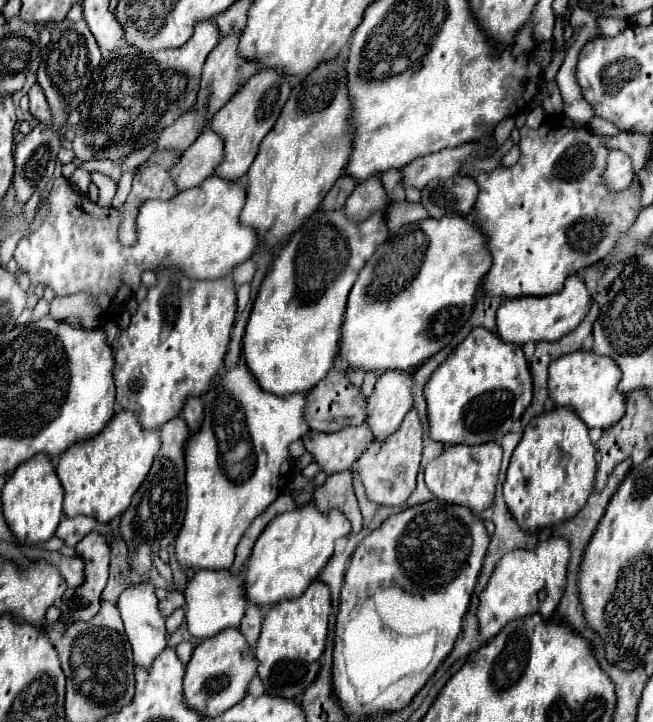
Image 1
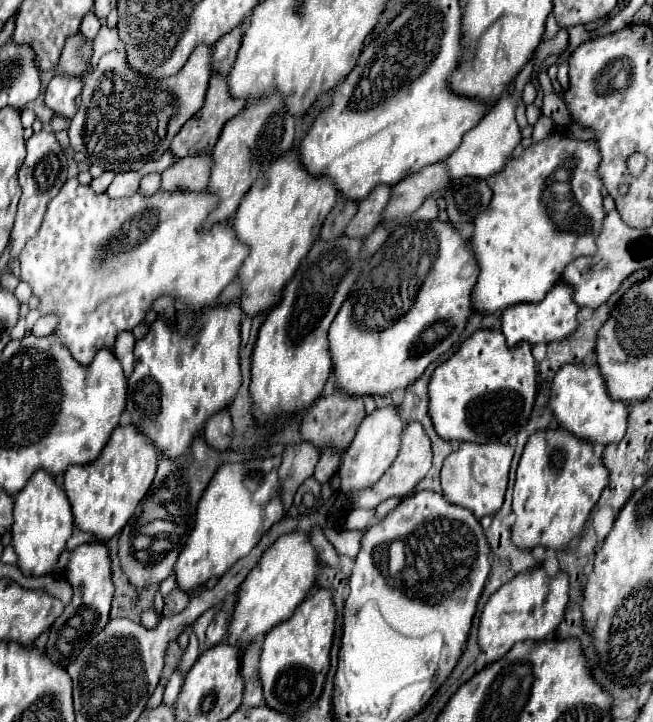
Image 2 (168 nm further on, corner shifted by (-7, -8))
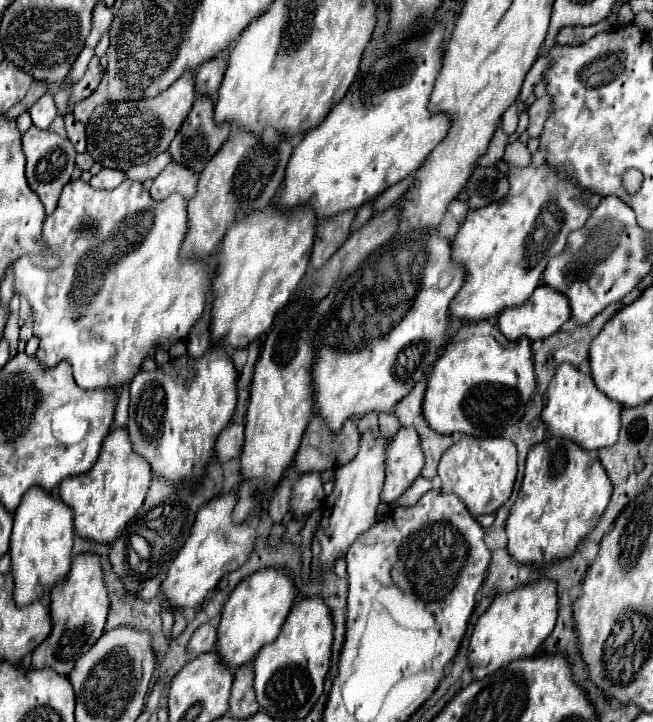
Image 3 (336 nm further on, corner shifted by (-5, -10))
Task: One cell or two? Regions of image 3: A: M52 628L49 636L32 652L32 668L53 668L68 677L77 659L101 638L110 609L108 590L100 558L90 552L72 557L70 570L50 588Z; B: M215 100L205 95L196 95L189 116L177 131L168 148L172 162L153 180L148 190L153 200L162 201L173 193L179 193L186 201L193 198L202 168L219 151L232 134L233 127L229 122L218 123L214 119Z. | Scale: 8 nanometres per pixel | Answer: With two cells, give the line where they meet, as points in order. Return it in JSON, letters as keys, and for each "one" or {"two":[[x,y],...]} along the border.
{"A":"one","B":{"two":[[172,161],[190,167],[199,173]]}}

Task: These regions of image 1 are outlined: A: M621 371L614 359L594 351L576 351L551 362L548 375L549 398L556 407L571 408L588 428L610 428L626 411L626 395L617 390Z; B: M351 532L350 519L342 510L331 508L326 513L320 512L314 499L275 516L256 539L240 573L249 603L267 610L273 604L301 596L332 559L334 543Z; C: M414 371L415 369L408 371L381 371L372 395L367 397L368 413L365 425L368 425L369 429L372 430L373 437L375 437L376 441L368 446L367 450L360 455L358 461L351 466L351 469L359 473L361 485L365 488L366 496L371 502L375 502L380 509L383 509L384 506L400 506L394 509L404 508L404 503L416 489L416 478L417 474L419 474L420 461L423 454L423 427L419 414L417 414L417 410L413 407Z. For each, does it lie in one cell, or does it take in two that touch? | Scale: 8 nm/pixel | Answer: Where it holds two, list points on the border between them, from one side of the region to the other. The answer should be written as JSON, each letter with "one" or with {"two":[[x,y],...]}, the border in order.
{"A":"one","B":"one","C":{"two":[[413,407],[403,416],[394,432],[390,433],[383,440],[376,440]]}}

